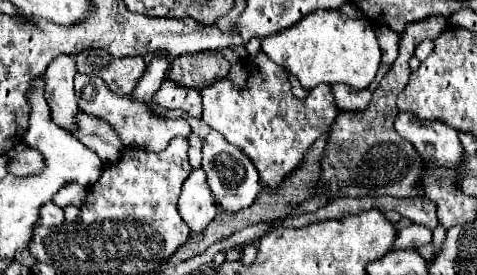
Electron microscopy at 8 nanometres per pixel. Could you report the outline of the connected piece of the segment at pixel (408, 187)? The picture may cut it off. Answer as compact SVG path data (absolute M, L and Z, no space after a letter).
M439 16L425 18L423 22L411 22L405 26L405 30L401 34L401 42L399 42L399 56L393 62L391 70L379 82L377 90L373 92L369 106L363 112L339 112L335 122L331 124L331 130L327 132L327 136L329 136L327 146L325 146L323 158L321 158L321 182L317 184L317 196L319 194L327 194L329 198L365 198L365 196L413 198L413 196L419 196L419 174L421 174L423 162L419 162L415 148L411 144L407 144L403 138L399 138L399 134L395 134L393 122L395 122L395 116L399 112L395 106L395 100L409 80L409 74L411 74L409 60L413 56L415 46L421 40L435 40L449 26L451 26L449 18L439 18Z

